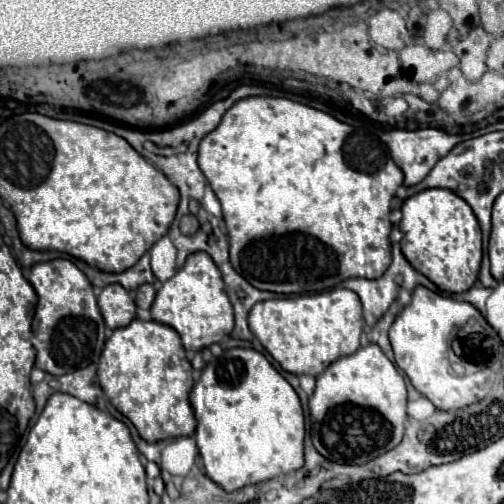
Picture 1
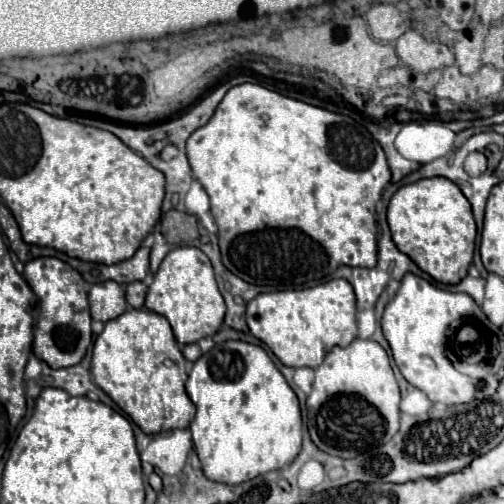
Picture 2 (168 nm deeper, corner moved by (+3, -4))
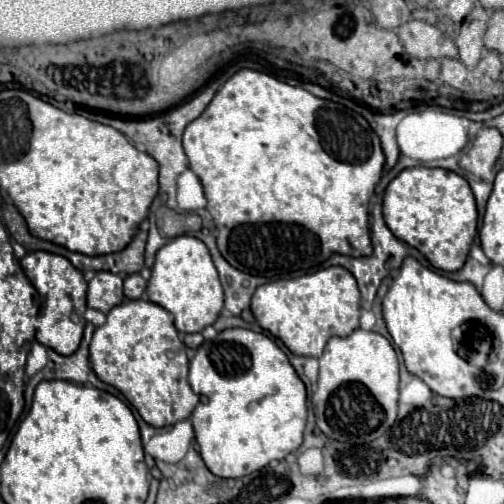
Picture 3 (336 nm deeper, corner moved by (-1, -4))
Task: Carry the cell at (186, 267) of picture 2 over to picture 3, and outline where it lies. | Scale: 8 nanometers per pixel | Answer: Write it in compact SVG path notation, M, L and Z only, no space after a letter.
M186 234L172 238L156 252L146 294L154 304L160 304L174 316L174 324L182 334L200 332L204 326L214 324L224 306L224 292L218 280L218 270L212 264L206 244Z

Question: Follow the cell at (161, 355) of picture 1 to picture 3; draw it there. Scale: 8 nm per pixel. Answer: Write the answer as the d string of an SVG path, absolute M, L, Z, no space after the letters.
M126 300L106 314L106 322L94 330L90 362L96 376L118 388L150 426L172 426L188 418L198 404L198 394L190 390L186 378L186 346L178 336L172 314L150 300Z

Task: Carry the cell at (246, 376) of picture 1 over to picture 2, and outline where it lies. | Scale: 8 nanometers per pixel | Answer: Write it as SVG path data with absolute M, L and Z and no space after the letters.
M228 340L204 354L186 380L188 398L196 406L196 418L190 424L194 450L202 462L204 476L222 484L242 484L294 462L302 447L302 416L294 390L278 372L264 348Z

